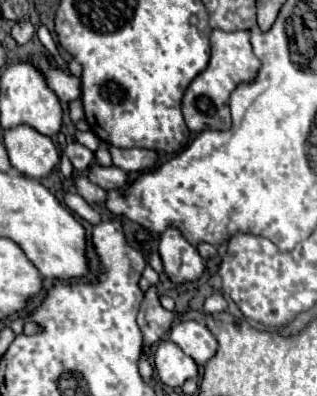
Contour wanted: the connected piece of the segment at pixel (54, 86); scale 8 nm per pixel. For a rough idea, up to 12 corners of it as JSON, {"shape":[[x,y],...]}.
{"shape":[[41,56],[35,62],[61,102],[81,96],[81,80],[51,68]]}

